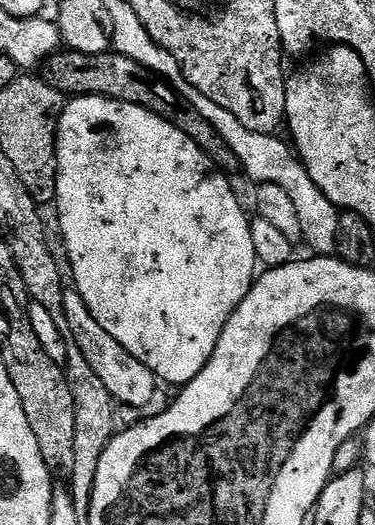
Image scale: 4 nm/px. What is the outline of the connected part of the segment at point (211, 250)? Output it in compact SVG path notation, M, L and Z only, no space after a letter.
M73 96L65 104L64 113L60 116L58 135L56 136L56 158L58 159L58 179L56 180L54 204L56 204L56 213L60 216L60 233L64 236L64 249L68 252L69 263L72 264L72 277L76 280L76 285L74 285L75 292L80 293L82 299L86 299L86 307L90 307L90 315L94 315L94 319L98 319L98 323L102 323L102 327L106 327L106 331L110 331L110 335L114 335L114 339L118 339L118 343L122 343L122 347L126 347L126 351L130 351L130 355L134 355L134 359L138 359L151 373L155 373L161 382L169 381L170 384L176 385L175 387L187 385L189 381L193 381L204 370L206 363L214 355L214 347L218 343L226 323L232 318L232 312L240 306L242 299L246 299L246 295L252 289L254 278L258 273L258 262L256 252L254 251L254 239L252 238L252 222L249 214L244 214L244 209L240 206L240 201L236 198L236 193L232 190L231 183L228 182L229 174L217 169L216 164L212 162L212 158L207 153L204 153L202 147L198 147L198 143L194 143L194 139L190 139L190 135L186 135L183 129L174 127L166 119L158 116L158 114L151 113L149 109L143 109L134 103L115 101L109 97Z

